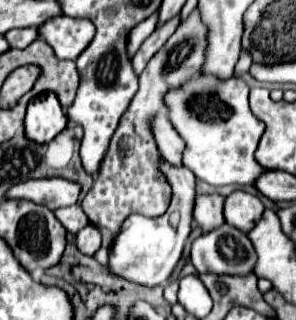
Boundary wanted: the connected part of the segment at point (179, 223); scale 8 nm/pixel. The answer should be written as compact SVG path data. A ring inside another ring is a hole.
M161 159L157 167L173 189L169 209L161 217L153 217L153 219L143 215L129 215L123 221L119 233L113 237L113 243L109 247L109 261L107 261L109 273L143 287L157 287L167 283L171 271L179 263L185 241L193 227L191 205L195 201L195 175L187 167L175 167L165 159Z

